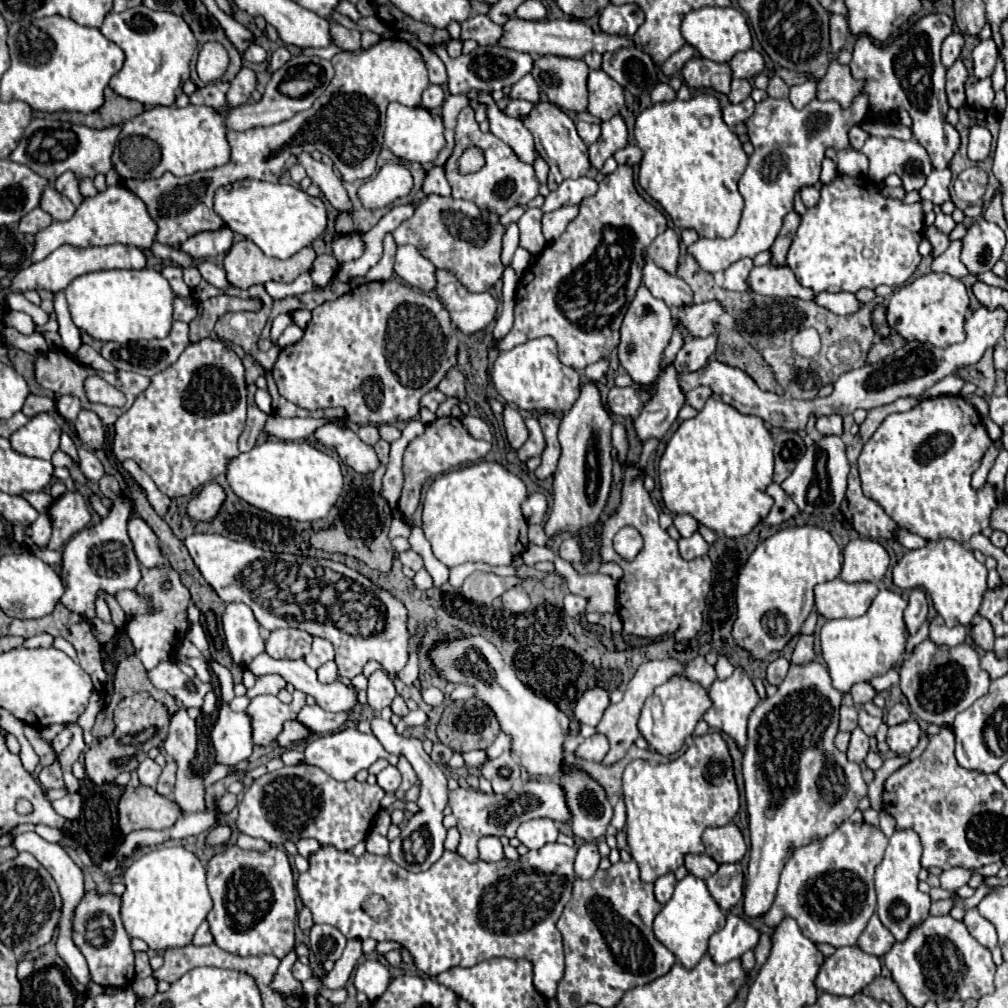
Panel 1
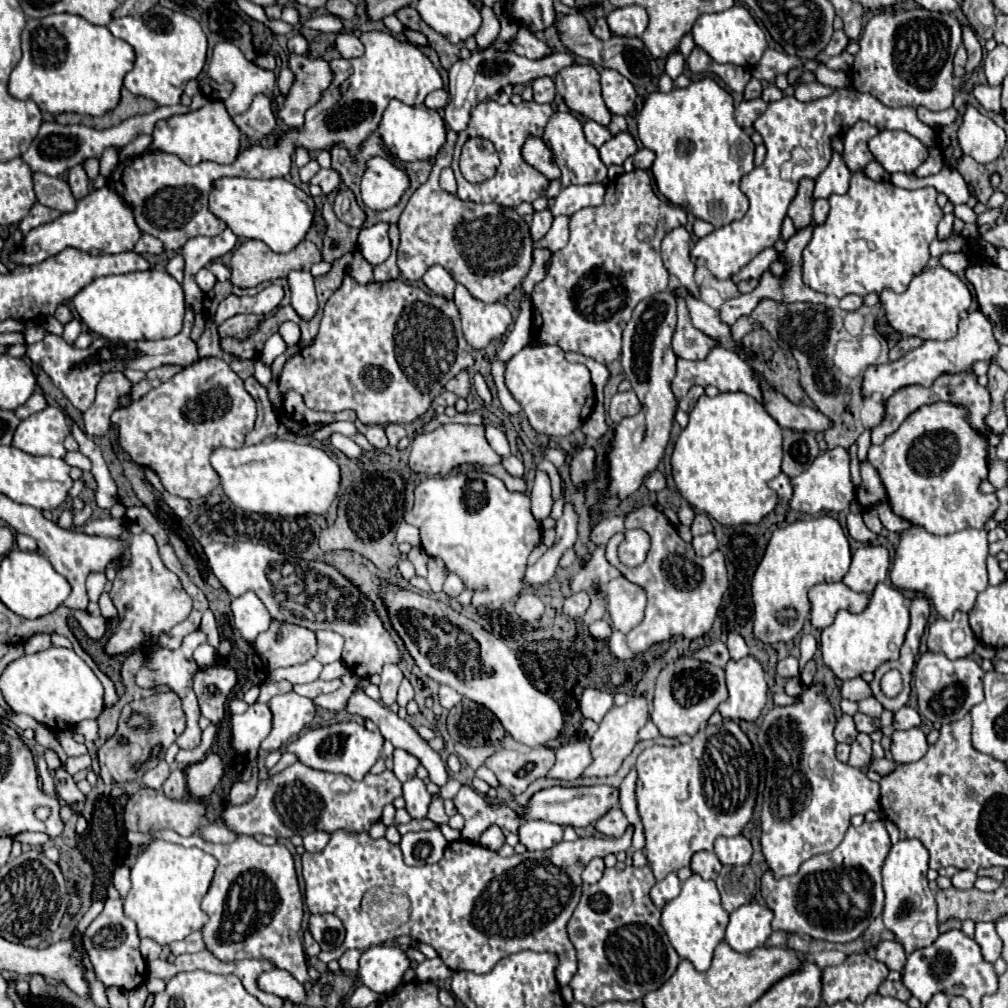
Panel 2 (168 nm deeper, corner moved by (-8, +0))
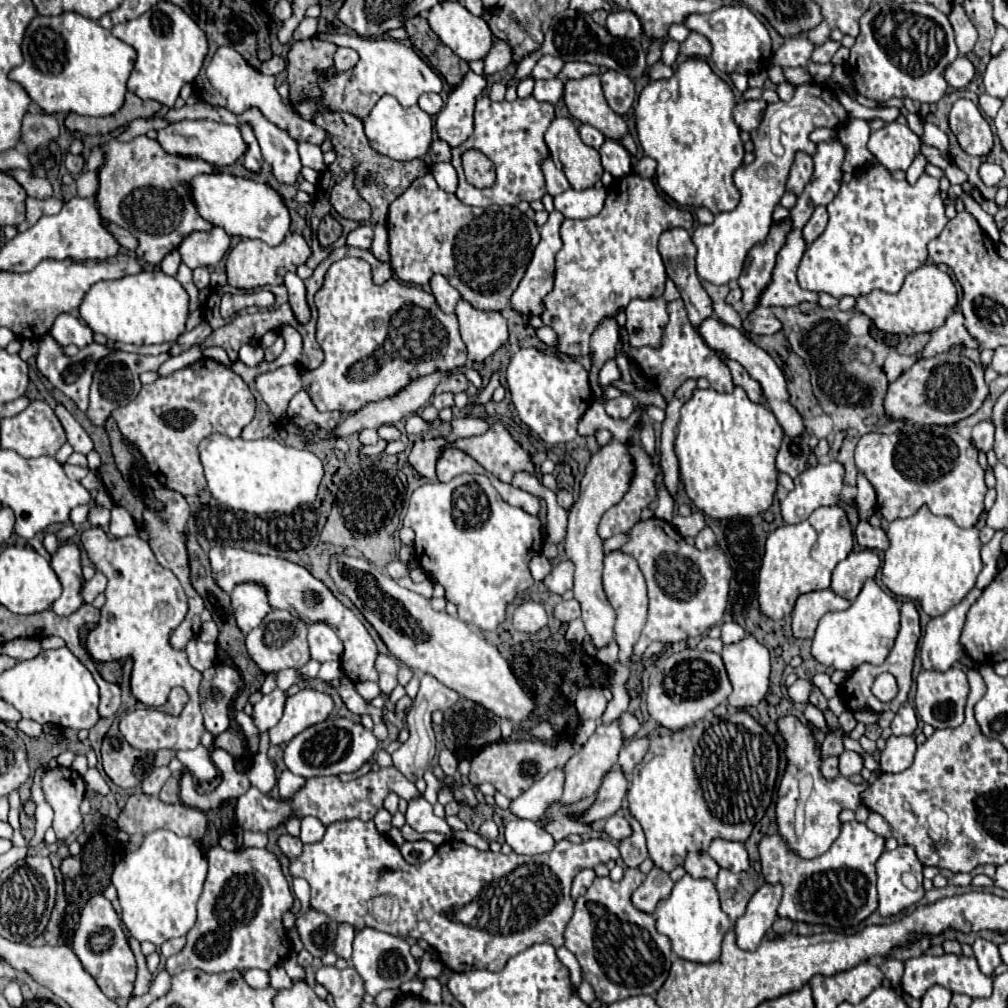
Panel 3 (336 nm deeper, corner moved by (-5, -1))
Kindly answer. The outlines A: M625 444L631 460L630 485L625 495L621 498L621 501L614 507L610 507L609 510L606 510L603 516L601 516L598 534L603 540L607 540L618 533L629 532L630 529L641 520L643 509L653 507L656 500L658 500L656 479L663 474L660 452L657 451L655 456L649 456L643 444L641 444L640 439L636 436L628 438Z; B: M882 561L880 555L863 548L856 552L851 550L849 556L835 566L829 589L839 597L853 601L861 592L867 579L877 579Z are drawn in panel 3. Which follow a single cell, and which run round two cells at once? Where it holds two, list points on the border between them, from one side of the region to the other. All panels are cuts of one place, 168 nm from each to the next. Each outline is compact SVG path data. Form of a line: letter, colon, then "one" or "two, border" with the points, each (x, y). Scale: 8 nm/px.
A: one
B: one

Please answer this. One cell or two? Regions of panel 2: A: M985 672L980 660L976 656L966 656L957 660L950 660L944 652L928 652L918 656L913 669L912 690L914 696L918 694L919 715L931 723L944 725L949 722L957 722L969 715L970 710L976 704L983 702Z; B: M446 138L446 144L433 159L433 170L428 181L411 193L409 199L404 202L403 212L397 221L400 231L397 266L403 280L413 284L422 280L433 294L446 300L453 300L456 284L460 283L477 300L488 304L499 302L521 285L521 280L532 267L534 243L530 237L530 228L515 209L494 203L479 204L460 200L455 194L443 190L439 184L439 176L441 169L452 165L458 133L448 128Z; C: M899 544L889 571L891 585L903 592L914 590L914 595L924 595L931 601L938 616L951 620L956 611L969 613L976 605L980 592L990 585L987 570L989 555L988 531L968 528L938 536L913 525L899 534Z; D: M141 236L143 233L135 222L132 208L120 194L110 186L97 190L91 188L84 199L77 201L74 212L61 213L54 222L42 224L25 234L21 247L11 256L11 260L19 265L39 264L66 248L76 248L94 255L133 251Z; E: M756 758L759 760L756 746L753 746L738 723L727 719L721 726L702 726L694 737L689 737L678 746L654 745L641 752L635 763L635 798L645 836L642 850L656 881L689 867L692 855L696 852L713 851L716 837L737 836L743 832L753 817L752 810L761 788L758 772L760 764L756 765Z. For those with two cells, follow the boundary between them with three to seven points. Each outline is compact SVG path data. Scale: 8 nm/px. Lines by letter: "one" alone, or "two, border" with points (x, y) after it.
A: one
B: two, border (421, 279), (421, 275), (430, 265), (439, 263), (456, 283)
C: one
D: one
E: one

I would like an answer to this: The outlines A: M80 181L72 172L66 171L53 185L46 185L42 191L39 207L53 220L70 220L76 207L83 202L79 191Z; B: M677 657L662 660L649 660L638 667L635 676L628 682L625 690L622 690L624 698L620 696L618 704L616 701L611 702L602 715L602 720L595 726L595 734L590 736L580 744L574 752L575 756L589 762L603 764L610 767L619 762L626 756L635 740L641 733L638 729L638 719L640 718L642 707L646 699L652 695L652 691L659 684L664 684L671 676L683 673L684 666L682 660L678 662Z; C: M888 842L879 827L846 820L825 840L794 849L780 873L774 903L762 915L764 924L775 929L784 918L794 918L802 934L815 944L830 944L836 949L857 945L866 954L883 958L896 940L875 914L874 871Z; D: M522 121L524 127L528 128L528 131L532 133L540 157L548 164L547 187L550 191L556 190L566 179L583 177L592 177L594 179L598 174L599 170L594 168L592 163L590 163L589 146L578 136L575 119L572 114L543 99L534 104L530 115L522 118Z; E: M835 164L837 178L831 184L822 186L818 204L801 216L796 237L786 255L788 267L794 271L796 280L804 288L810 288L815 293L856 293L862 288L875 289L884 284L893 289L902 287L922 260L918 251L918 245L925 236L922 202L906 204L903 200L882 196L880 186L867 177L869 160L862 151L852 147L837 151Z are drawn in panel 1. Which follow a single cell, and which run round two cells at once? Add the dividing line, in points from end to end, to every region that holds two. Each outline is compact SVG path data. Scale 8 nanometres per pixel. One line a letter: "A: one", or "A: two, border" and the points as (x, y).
A: two, border (53, 185), (63, 195), (75, 207)
B: two, border (595, 733), (601, 733), (608, 744), (607, 752), (599, 763)
C: two, border (874, 912), (857, 937), (857, 944)
D: one
E: two, border (838, 175), (852, 175), (866, 176)

